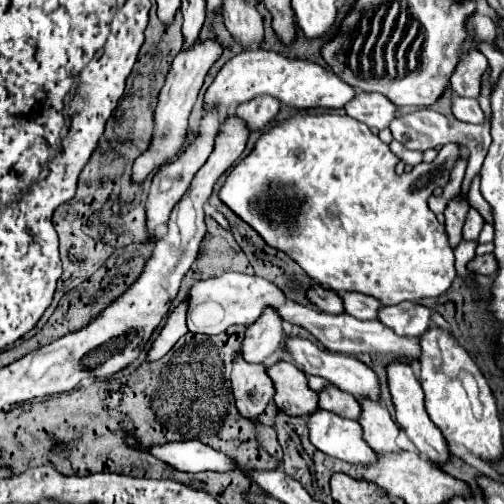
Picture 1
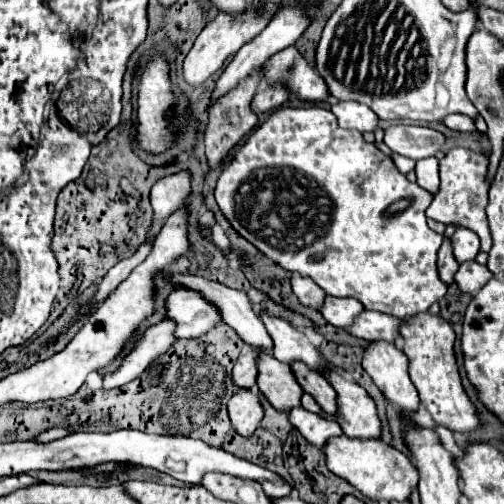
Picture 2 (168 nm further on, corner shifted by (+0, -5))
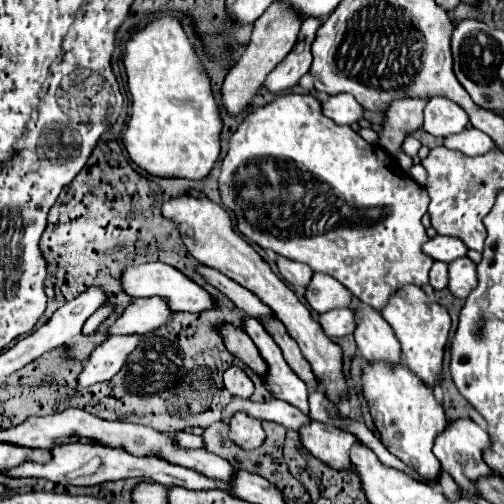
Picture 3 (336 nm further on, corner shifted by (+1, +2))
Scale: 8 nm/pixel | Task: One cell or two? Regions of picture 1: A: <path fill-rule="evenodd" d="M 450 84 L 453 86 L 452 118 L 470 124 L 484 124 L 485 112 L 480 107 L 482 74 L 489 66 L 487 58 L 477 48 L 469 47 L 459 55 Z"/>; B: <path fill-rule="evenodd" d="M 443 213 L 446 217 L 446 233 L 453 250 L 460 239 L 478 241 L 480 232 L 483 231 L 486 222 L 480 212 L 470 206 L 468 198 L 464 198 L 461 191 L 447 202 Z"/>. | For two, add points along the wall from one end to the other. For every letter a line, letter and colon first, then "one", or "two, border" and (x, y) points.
A: two, border (454, 94), (471, 96), (478, 101)
B: two, border (470, 206), (462, 225), (463, 238)

